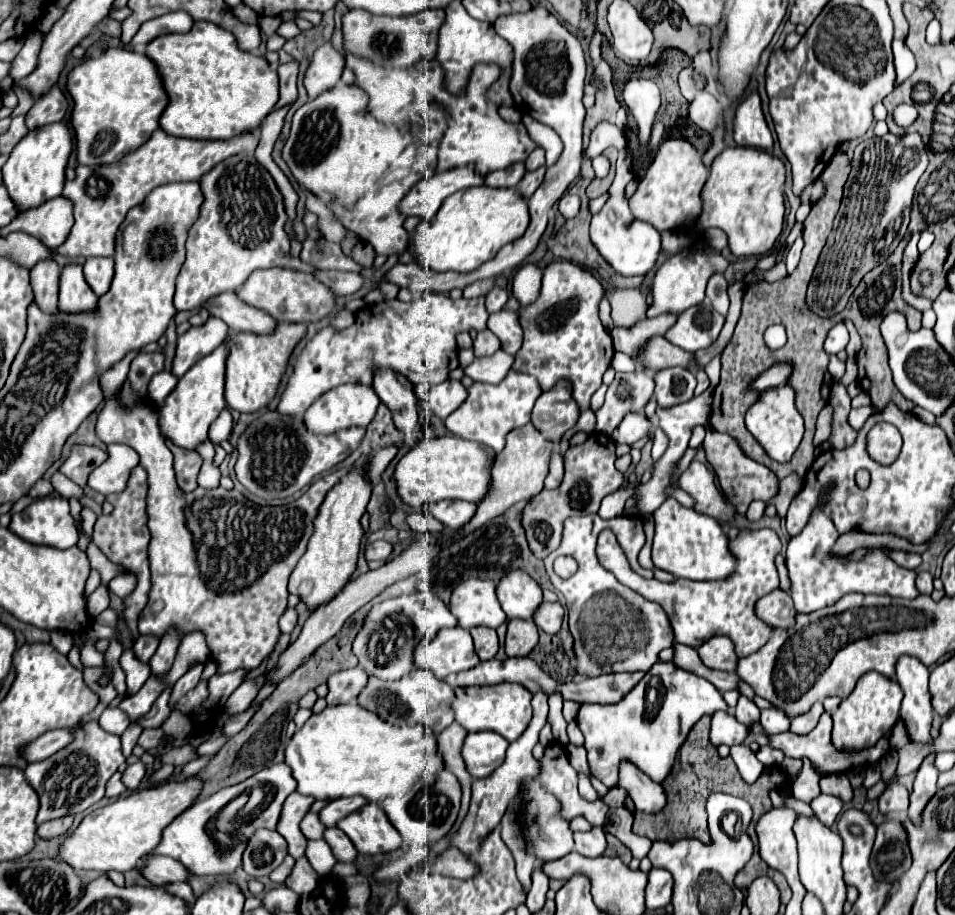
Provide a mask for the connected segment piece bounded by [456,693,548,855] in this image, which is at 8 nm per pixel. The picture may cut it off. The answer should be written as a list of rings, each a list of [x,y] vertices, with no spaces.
[[[536,693],[536,695],[534,695],[534,699],[532,699],[534,717],[532,717],[526,733],[522,733],[522,737],[520,737],[518,741],[510,743],[510,747],[508,747],[508,751],[506,751],[506,761],[504,761],[490,777],[486,777],[486,779],[476,779],[476,781],[472,783],[470,811],[468,811],[466,819],[464,819],[460,831],[456,833],[456,847],[458,847],[464,855],[476,853],[478,847],[480,847],[480,843],[484,841],[484,837],[500,825],[500,821],[502,821],[502,817],[504,817],[510,801],[512,801],[512,799],[518,795],[518,791],[520,791],[522,781],[524,781],[526,777],[538,777],[538,775],[540,775],[542,765],[540,765],[540,761],[532,755],[532,749],[534,749],[534,745],[538,743],[538,733],[540,733],[540,729],[542,729],[544,723],[546,723],[546,715],[548,715],[548,703],[546,703],[546,699],[548,699],[548,697],[546,697],[544,693]]]

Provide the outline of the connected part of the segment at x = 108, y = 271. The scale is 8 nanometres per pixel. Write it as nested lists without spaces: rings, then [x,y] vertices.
[[[86,257],[84,277],[90,283],[90,287],[94,289],[94,293],[98,293],[98,297],[102,293],[106,293],[106,289],[110,287],[112,275],[114,275],[114,259],[112,257]]]

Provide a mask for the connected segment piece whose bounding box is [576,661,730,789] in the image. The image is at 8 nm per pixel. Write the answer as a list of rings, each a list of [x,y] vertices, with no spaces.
[[[672,661],[652,665],[642,681],[614,705],[582,703],[576,723],[584,736],[588,751],[588,767],[592,777],[600,779],[608,789],[618,787],[620,761],[634,763],[656,783],[662,783],[674,765],[674,759],[684,745],[692,725],[716,711],[728,711],[722,693],[706,679],[676,667]]]

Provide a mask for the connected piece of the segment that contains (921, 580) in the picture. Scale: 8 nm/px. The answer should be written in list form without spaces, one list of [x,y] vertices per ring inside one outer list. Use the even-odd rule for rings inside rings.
[[[920,571],[916,577],[916,587],[922,595],[930,595],[932,593],[932,575],[928,571]]]

